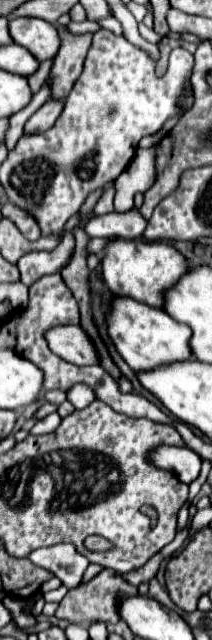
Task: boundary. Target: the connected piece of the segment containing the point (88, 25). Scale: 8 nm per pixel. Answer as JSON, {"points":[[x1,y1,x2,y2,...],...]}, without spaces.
{"points":[[88,19,82,22,71,21,67,26,68,30,73,34,84,34,84,32,94,33,101,29,101,26,97,22]]}

